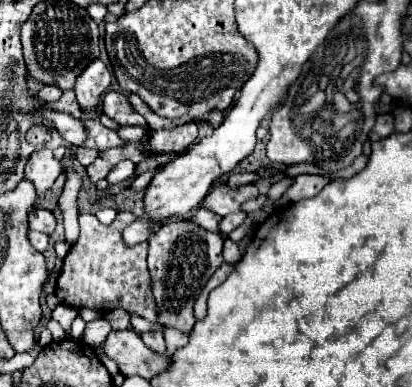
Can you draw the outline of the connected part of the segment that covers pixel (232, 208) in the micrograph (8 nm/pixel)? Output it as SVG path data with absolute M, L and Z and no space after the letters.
M247 184L241 186L239 190L233 190L229 186L215 186L211 190L211 194L205 198L205 208L213 210L219 216L227 216L233 212L241 212L241 204L245 204L247 200L255 200L259 196L257 186L255 184Z

